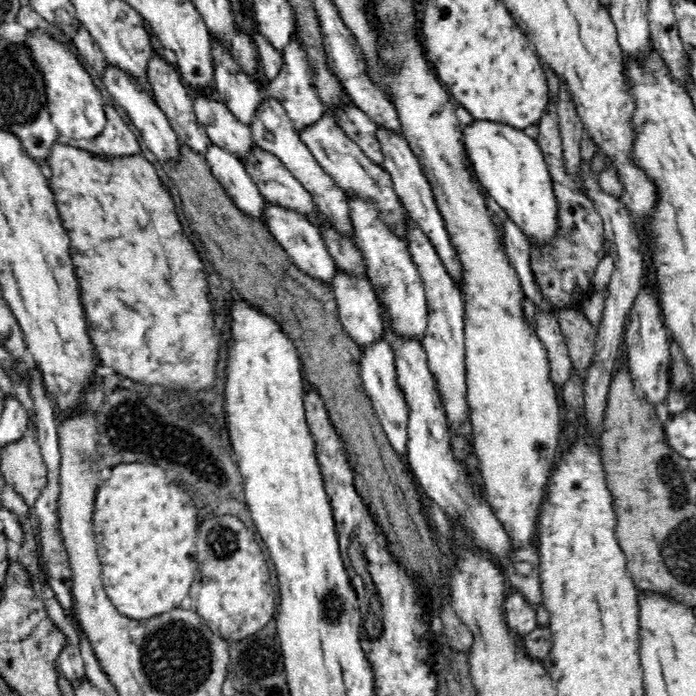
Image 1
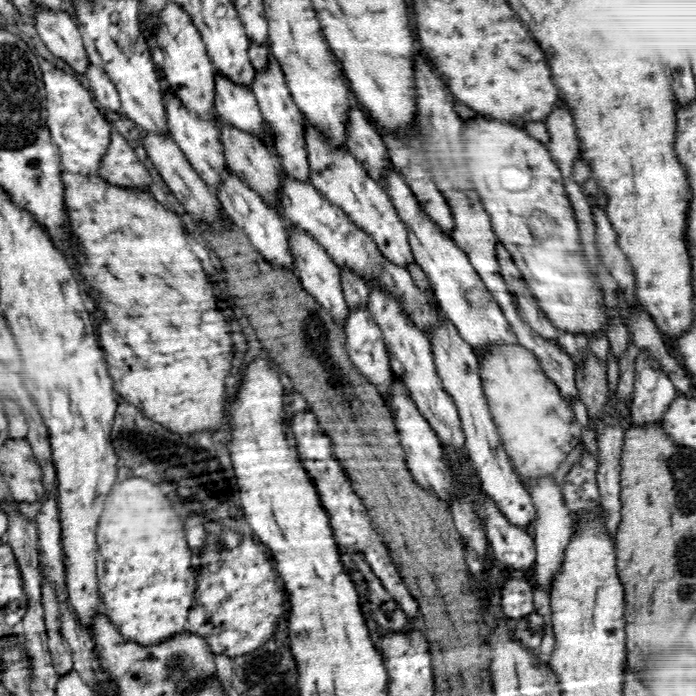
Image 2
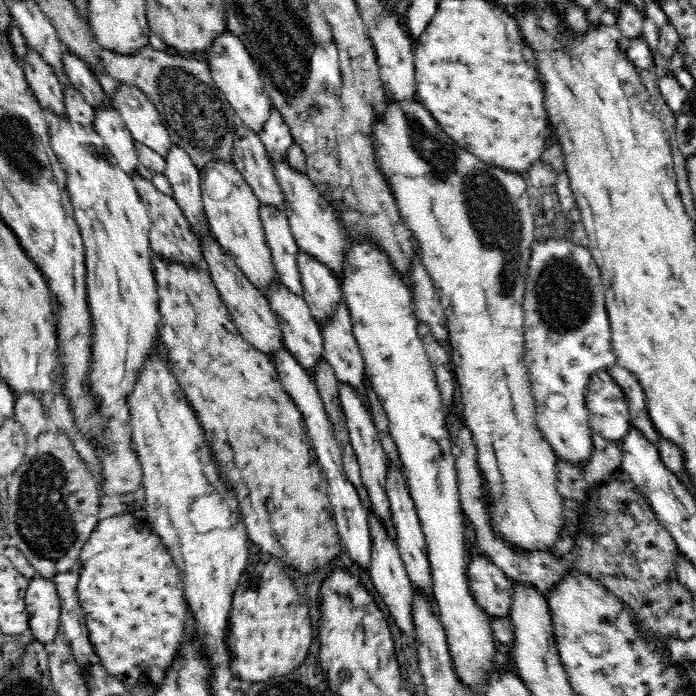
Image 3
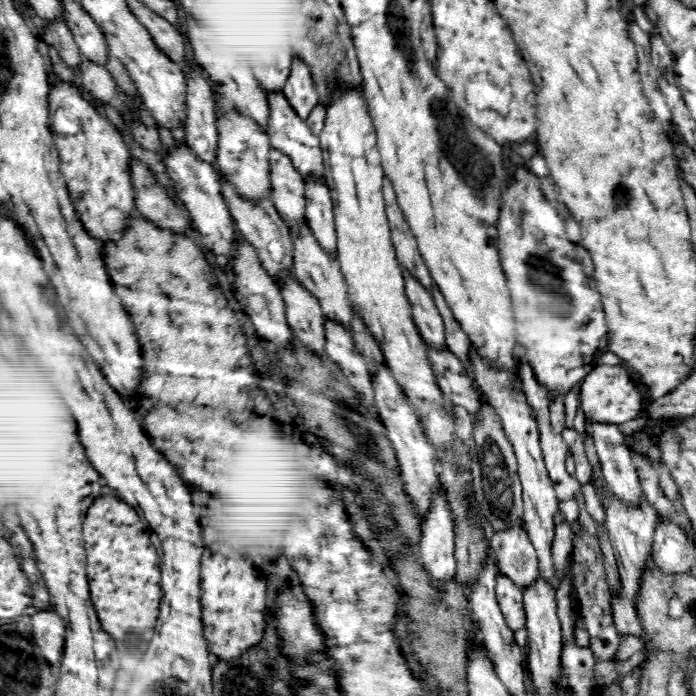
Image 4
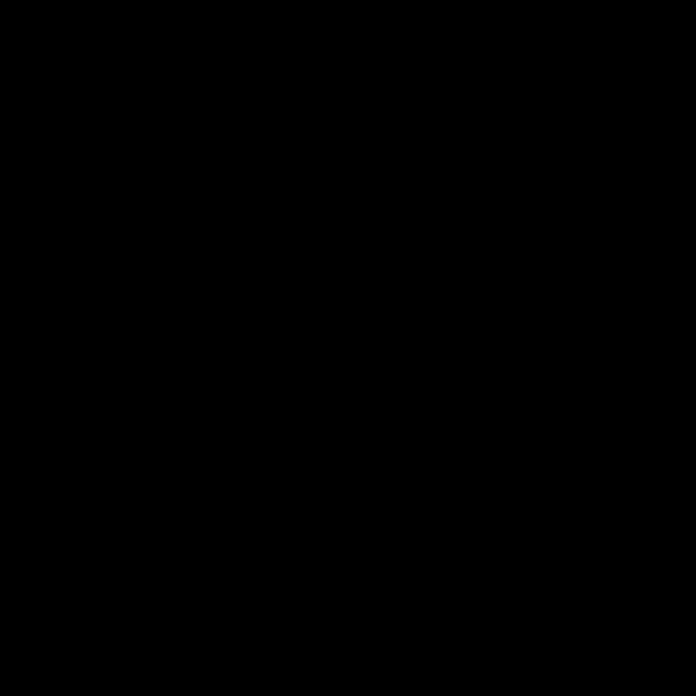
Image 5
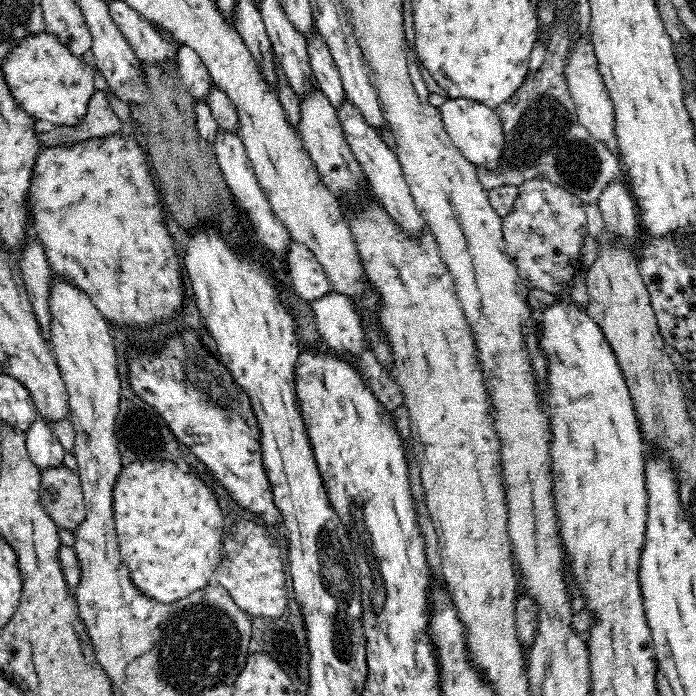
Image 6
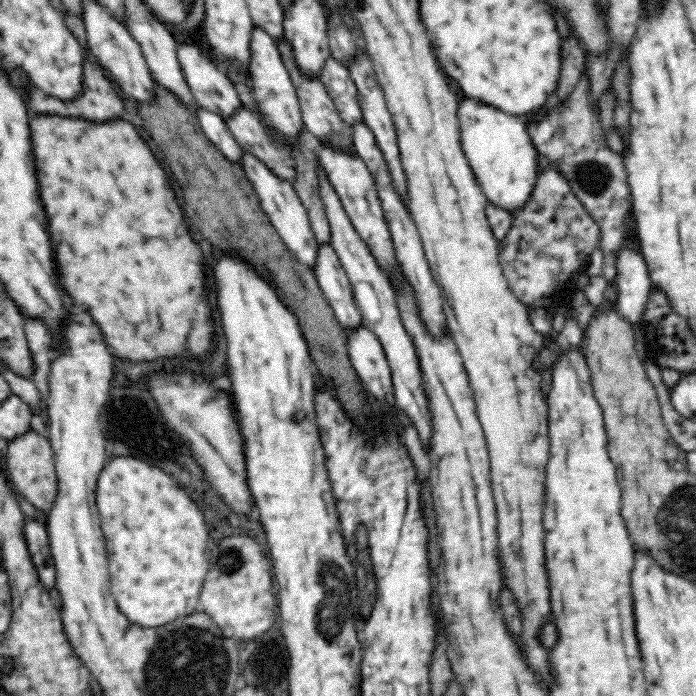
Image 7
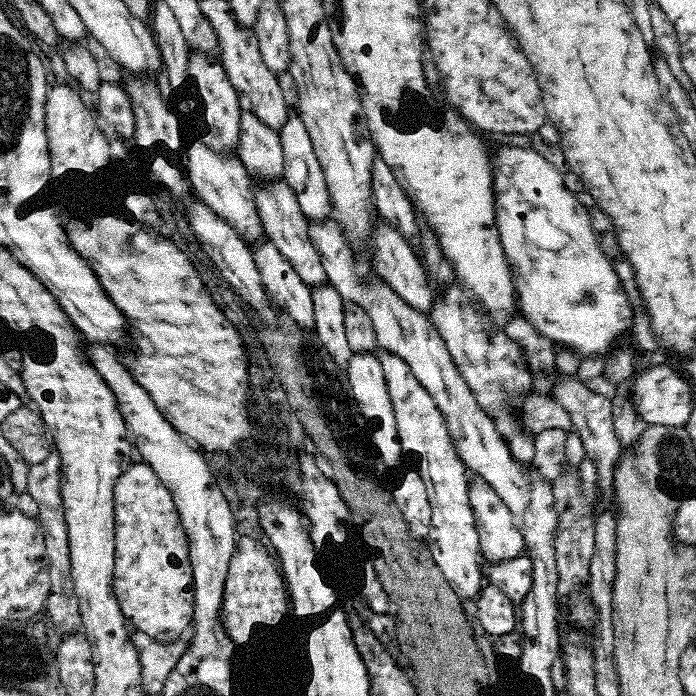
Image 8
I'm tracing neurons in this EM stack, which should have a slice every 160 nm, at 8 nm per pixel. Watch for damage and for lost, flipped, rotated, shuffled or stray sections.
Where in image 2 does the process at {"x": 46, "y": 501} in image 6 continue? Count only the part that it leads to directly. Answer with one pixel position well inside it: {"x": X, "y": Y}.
{"x": 23, "y": 475}

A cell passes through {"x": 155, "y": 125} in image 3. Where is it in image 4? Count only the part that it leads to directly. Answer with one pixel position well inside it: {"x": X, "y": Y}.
{"x": 159, "y": 78}

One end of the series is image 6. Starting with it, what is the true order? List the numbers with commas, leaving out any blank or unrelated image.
6, 7, 1, 2, 8, 4, 3

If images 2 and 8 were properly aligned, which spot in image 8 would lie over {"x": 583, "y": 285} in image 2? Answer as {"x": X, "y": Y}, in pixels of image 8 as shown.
{"x": 593, "y": 281}

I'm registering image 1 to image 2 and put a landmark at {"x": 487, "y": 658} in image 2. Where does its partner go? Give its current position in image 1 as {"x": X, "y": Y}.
{"x": 481, "y": 680}

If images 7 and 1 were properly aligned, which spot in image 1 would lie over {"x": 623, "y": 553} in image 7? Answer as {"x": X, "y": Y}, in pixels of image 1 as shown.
{"x": 626, "y": 563}

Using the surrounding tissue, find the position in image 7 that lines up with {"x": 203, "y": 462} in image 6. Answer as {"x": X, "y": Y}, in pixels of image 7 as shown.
{"x": 193, "y": 465}

